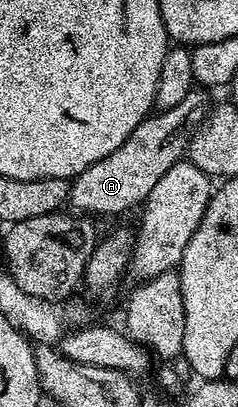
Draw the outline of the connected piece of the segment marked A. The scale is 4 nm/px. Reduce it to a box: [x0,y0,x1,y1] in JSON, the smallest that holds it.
[69,90,208,217]

